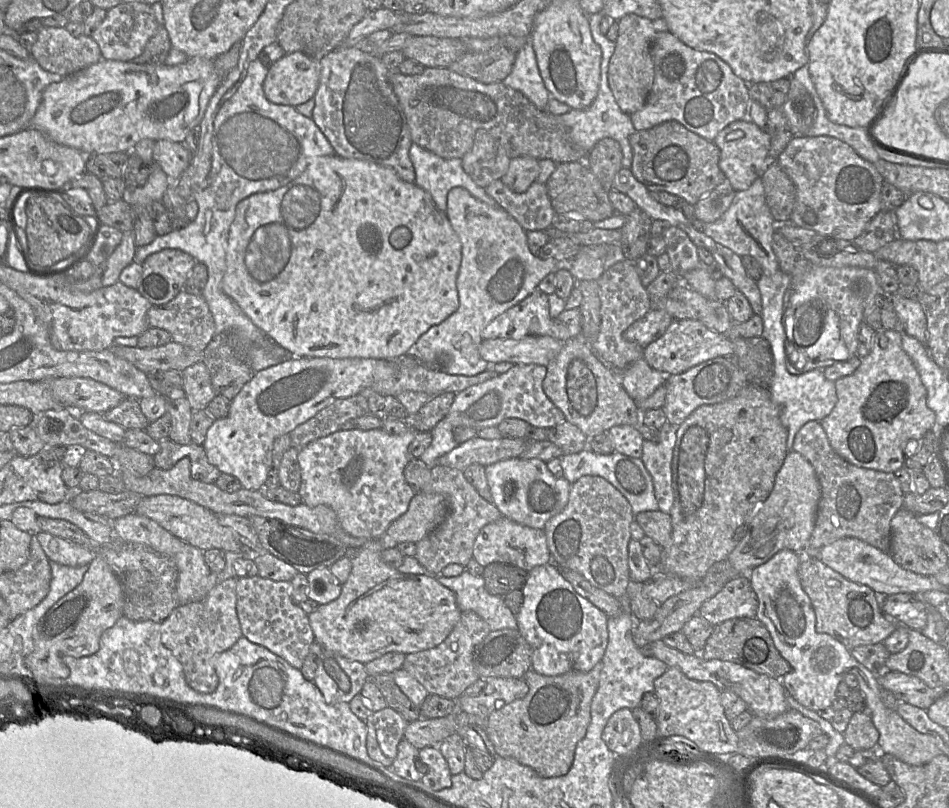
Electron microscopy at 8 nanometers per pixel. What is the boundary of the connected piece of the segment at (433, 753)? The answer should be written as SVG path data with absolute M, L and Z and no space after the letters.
M428 746L419 750L416 769L420 774L420 780L434 790L441 790L452 785L452 774L438 746Z

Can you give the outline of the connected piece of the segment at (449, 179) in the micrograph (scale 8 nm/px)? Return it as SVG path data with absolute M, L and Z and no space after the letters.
M415 143L411 144L409 156L416 175L415 184L431 195L440 211L445 213L447 212L447 196L449 191L455 187L462 187L466 189L473 197L488 204L489 206L497 206L496 202L488 196L486 190L479 187L464 171L460 159L443 159L436 154L423 149Z

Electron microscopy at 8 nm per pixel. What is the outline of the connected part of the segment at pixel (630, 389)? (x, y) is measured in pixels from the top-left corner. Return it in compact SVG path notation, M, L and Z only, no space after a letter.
M643 358L620 373L620 384L635 402L648 398L659 386L665 384L665 380L666 375L650 367Z

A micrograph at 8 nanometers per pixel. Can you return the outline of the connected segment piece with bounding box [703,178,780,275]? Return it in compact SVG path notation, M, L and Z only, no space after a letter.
M758 178L748 189L736 192L728 210L715 222L708 223L703 232L740 257L755 258L762 266L763 273L772 275L780 269L772 247L773 235L777 227L778 224L776 224L766 202L762 178Z

